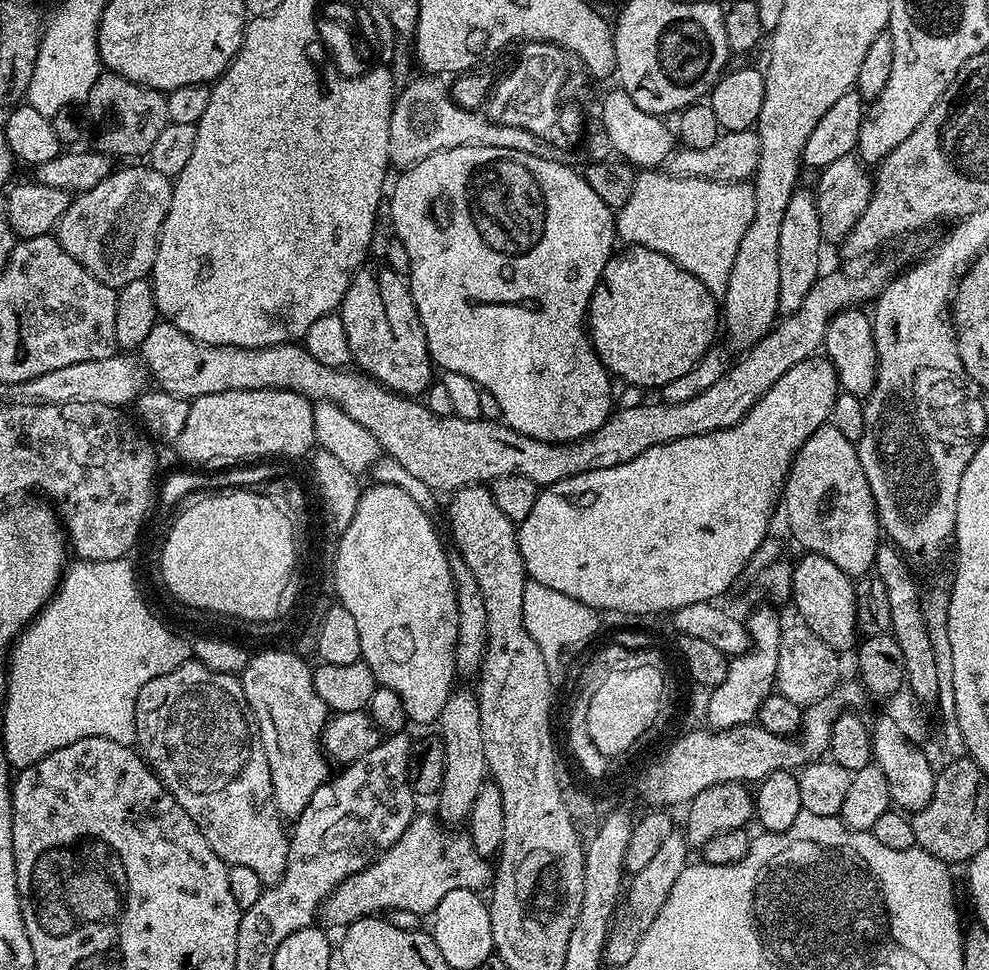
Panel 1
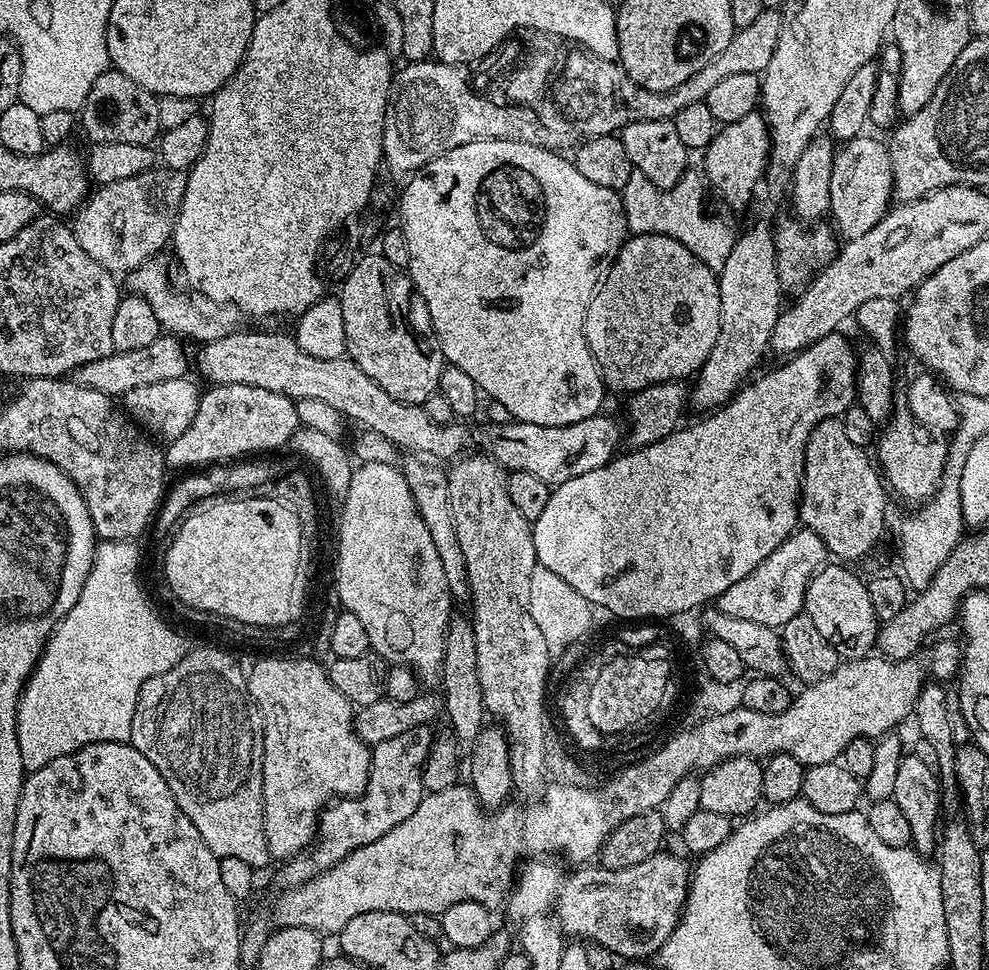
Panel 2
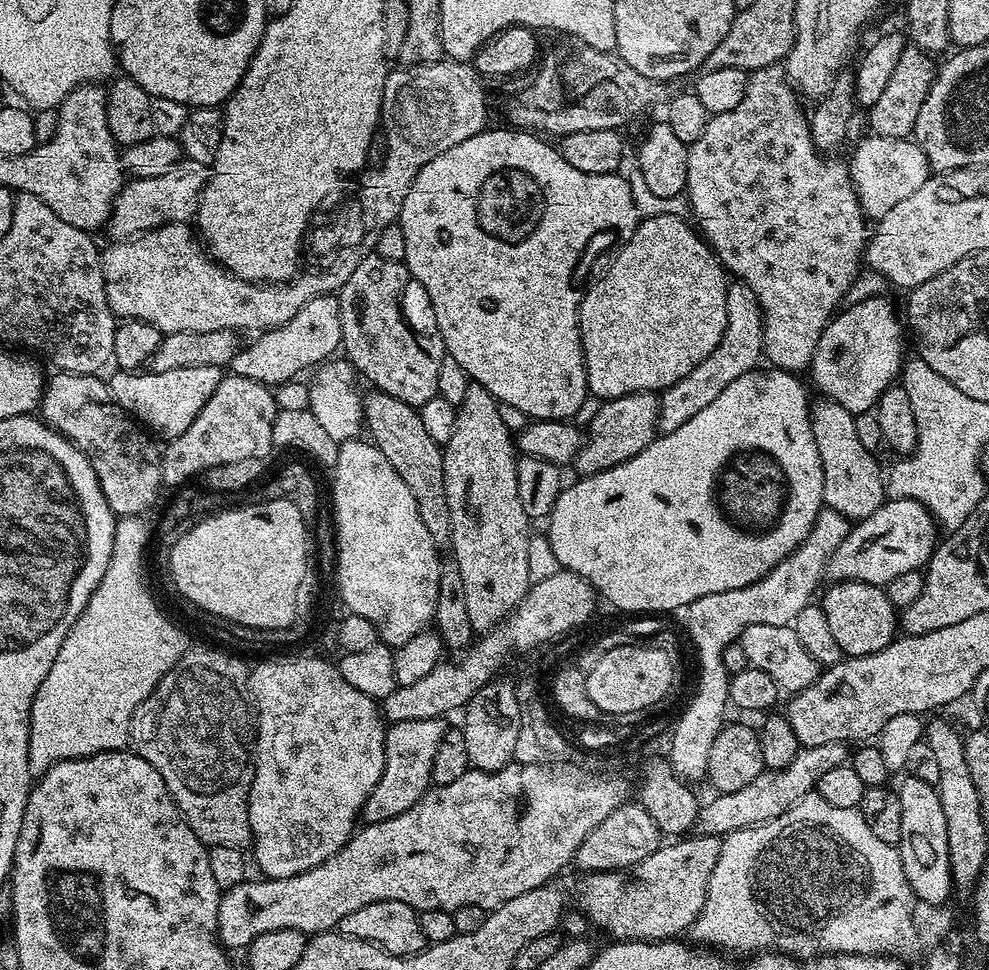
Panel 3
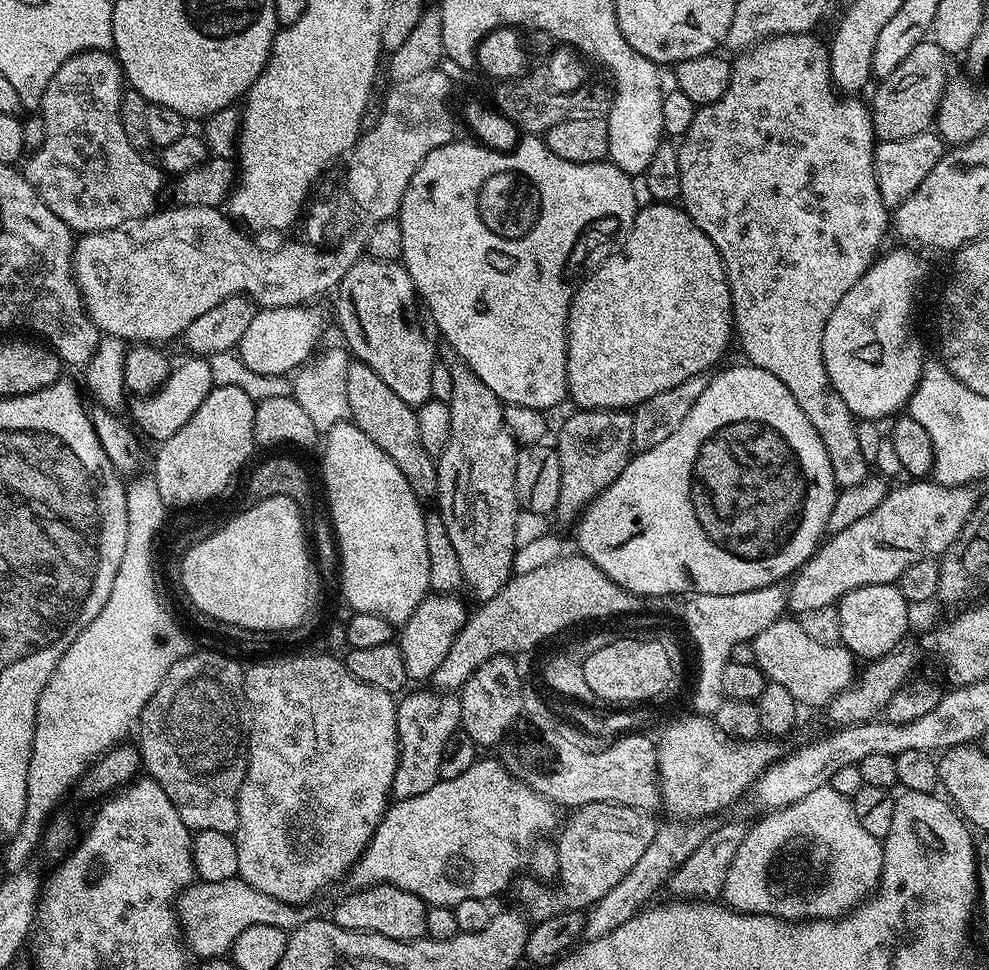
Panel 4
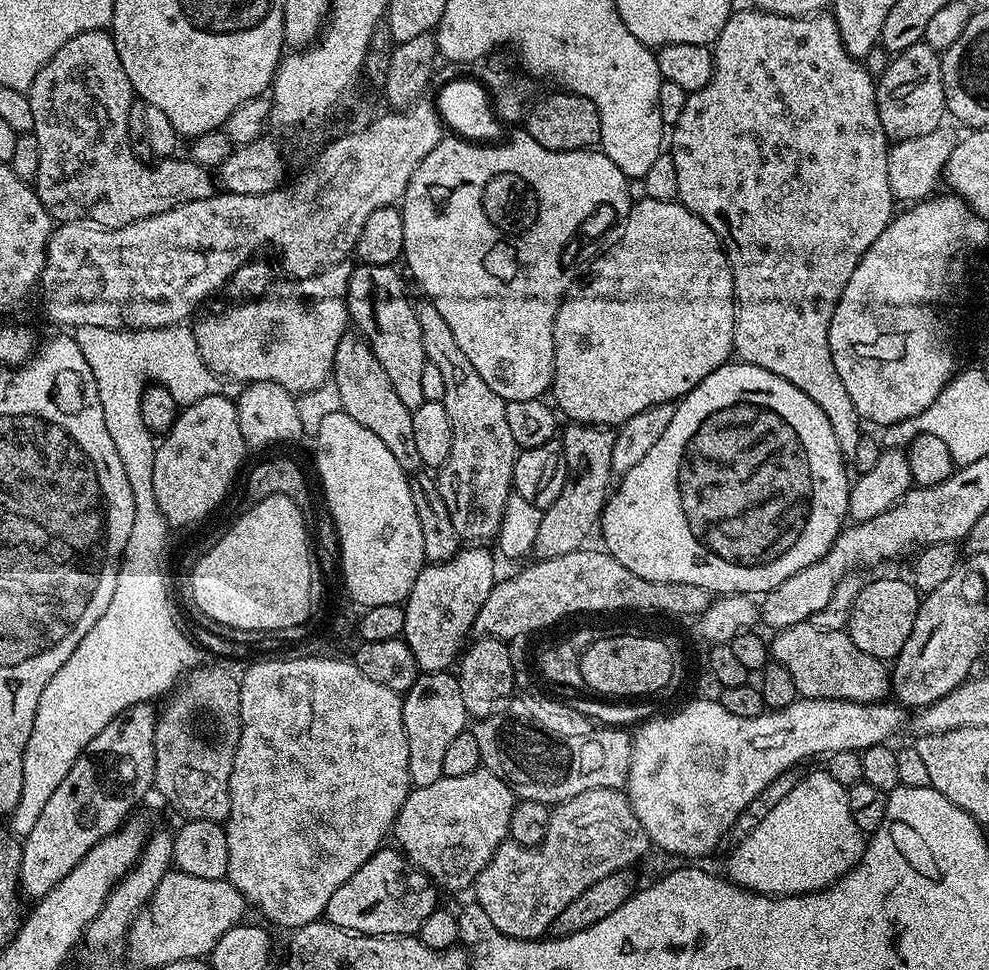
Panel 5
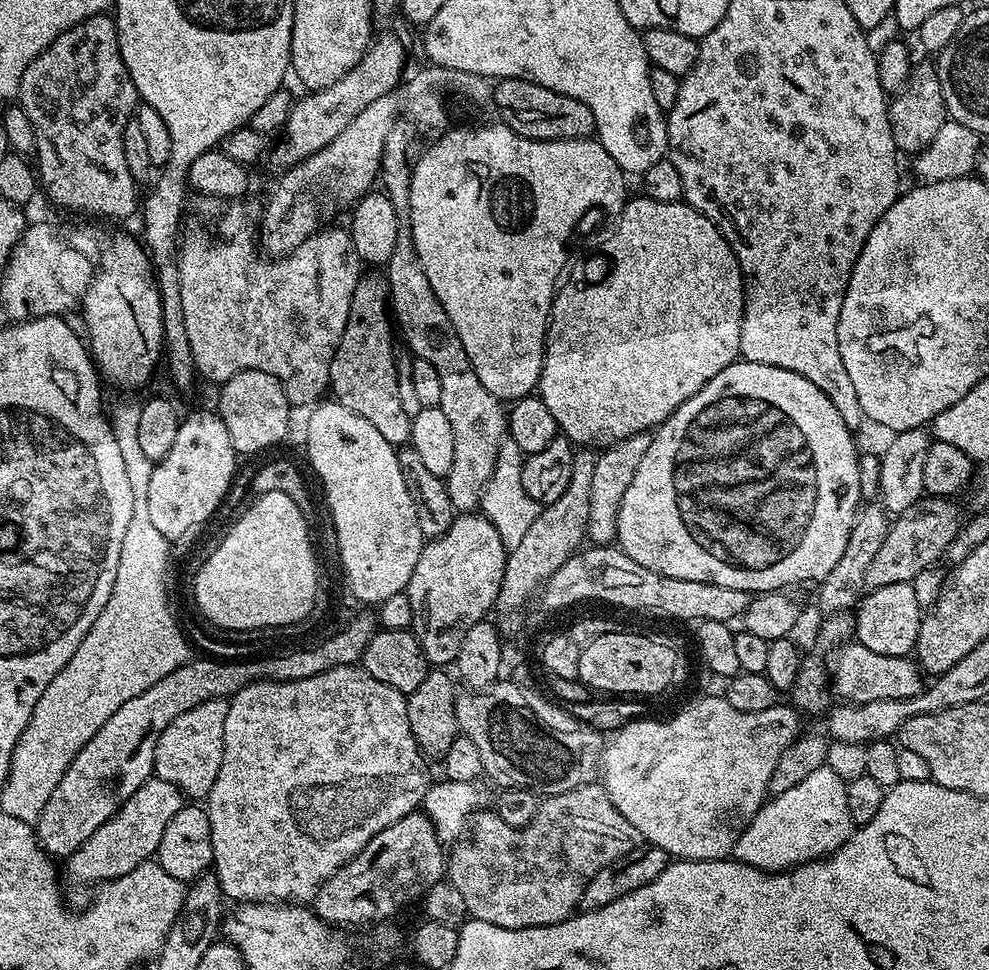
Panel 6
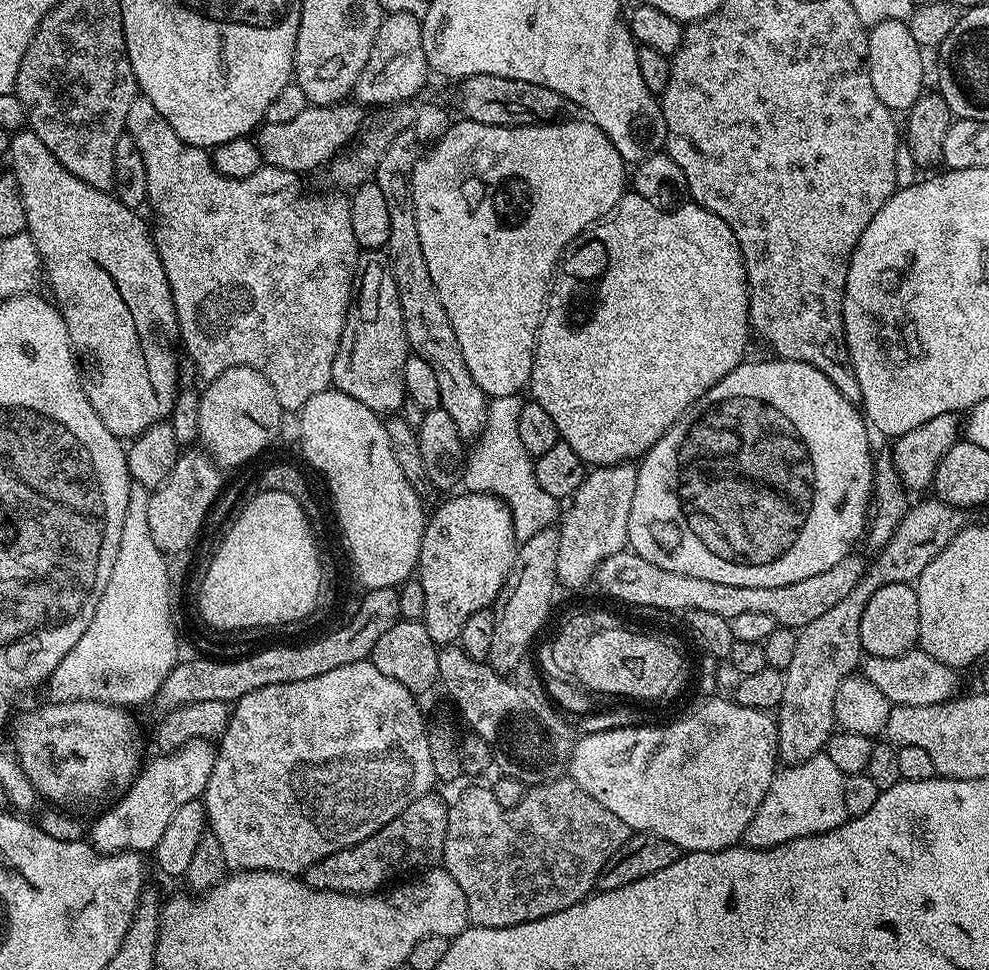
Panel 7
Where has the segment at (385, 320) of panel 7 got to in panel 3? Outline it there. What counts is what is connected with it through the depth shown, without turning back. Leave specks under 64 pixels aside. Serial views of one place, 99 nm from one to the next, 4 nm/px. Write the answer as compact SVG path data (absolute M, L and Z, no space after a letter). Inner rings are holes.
M375 390L364 392L362 399L363 427L371 443L382 450L382 454L386 454L386 462L398 470L398 478L402 478L410 494L414 494L414 502L418 502L418 518L422 518L422 523L426 525L426 534L430 534L438 546L451 545L450 506L446 506L446 478L441 445L436 444L430 434L426 434L419 411L406 402Z

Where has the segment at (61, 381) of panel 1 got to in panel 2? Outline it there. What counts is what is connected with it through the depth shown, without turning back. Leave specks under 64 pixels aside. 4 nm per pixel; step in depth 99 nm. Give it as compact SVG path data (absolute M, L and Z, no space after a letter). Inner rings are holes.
M162 334L139 350L113 351L106 358L98 358L98 362L86 362L86 366L76 369L74 379L90 390L98 390L113 398L122 398L134 388L185 377L189 373L188 368L190 370L190 356L187 356L181 343L183 341L175 335Z

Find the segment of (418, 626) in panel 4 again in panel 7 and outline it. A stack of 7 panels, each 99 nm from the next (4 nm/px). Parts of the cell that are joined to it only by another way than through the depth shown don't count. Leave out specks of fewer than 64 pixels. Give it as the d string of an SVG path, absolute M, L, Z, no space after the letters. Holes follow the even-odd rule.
M461 491L427 517L422 534L418 579L426 594L423 623L436 645L457 643L470 614L491 609L516 557L514 518L497 496Z

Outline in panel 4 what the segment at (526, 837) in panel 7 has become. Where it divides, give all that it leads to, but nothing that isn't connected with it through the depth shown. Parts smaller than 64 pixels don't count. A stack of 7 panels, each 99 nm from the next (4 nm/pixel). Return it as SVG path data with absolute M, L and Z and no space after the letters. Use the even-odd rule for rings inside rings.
M610 802L584 804L569 816L572 817L568 825L559 829L560 840L555 841L560 867L558 883L549 886L535 878L527 878L515 885L516 900L521 904L517 905L529 921L554 918L554 914L559 912L591 908L598 898L602 898L602 894L614 890L614 886L618 886L618 882L630 874L630 869L645 853L646 846L650 846L650 838L654 838L658 827L657 821L652 821L649 813Z

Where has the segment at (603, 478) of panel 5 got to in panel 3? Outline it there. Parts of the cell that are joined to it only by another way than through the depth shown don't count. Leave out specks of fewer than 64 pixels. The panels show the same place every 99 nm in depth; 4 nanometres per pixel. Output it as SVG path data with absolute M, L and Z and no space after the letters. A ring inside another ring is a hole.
M635 392L605 400L601 408L592 416L586 428L586 439L581 443L580 453L576 455L574 468L580 476L593 476L610 470L646 450L658 436L660 419L660 397L655 392Z

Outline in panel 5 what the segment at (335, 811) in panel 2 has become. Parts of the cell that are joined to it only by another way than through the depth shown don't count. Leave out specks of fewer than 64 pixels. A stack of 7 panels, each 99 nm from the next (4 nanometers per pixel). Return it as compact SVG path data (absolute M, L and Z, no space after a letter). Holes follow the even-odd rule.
M451 671L420 672L402 699L402 726L406 726L406 746L410 746L412 788L430 786L444 775L442 761L451 740L458 738L470 724L466 702L462 702L460 681Z

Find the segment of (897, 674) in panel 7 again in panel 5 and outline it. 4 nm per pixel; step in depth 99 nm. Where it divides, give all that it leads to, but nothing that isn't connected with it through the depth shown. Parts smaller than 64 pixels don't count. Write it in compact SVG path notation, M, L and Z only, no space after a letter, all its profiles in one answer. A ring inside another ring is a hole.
M809 622L779 629L773 636L776 637L770 640L771 659L790 670L790 678L794 678L794 686L803 699L830 698L874 704L889 695L889 665L866 654L866 650L858 650L847 631L822 630Z

